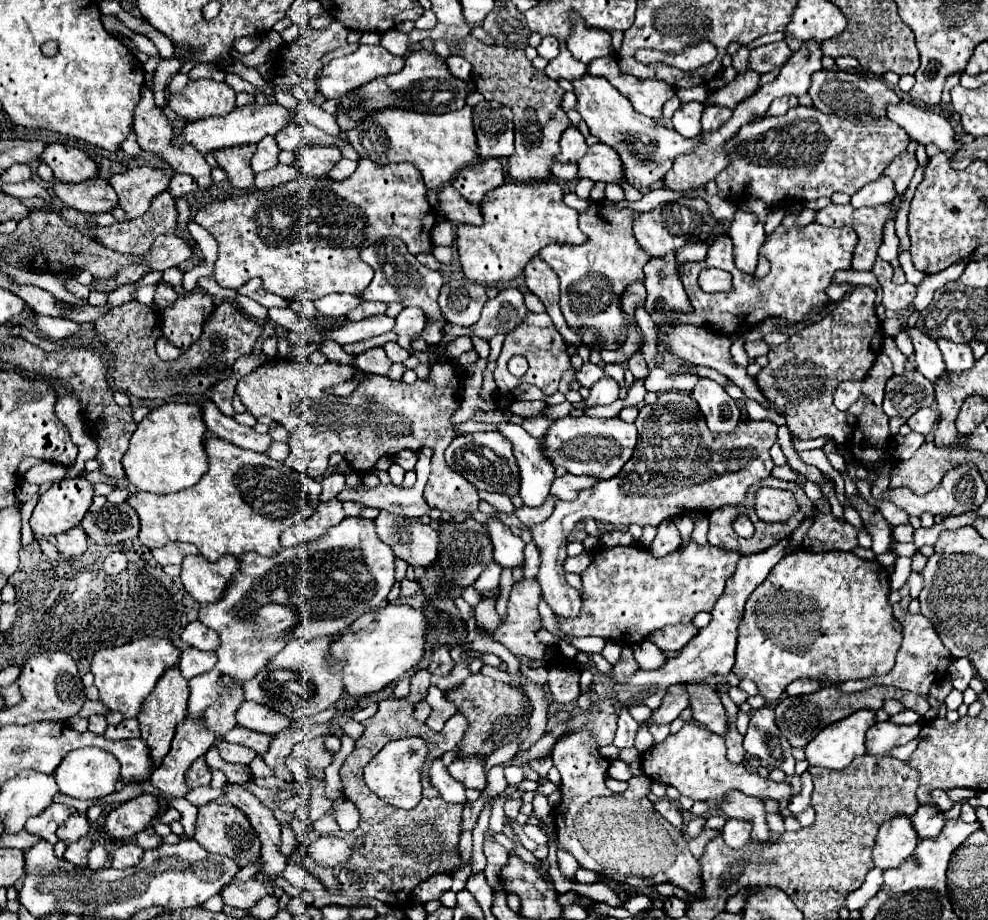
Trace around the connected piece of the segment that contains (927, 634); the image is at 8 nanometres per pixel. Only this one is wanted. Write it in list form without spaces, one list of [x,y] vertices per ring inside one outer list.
[[[894,603],[894,617],[902,625],[902,645],[900,645],[900,651],[896,655],[896,665],[892,667],[892,671],[886,673],[884,677],[868,677],[864,681],[846,681],[844,685],[840,685],[842,691],[852,693],[852,691],[868,689],[872,685],[892,685],[892,687],[898,687],[898,689],[906,689],[906,691],[912,691],[912,693],[926,695],[938,679],[946,677],[948,665],[952,663],[952,655],[942,645],[936,629],[928,621],[928,617],[924,617],[920,613],[912,615],[910,611],[904,611],[900,607],[900,603]]]

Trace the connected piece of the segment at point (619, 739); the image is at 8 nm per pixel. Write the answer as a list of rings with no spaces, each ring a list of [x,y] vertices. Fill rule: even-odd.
[[[618,705],[616,707],[616,715],[618,715],[618,733],[616,733],[614,745],[618,749],[632,747],[634,745],[634,735],[636,735],[636,729],[638,729],[638,723],[630,717],[630,713],[628,713],[628,709],[624,705]]]

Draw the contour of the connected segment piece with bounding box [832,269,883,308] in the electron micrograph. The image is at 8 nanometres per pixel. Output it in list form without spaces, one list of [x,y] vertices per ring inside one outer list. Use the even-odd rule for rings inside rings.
[[[852,269],[846,271],[837,271],[832,280],[833,284],[849,283],[852,286],[856,285],[867,285],[873,287],[876,292],[876,300],[874,307],[877,306],[882,301],[882,289],[876,276],[871,271],[854,271]]]

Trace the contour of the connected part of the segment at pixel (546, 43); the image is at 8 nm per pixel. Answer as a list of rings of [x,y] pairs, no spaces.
[[[544,37],[536,51],[538,51],[540,57],[544,57],[544,59],[548,59],[548,61],[554,59],[556,53],[560,53],[560,51],[558,51],[558,39],[556,39],[556,37]]]

